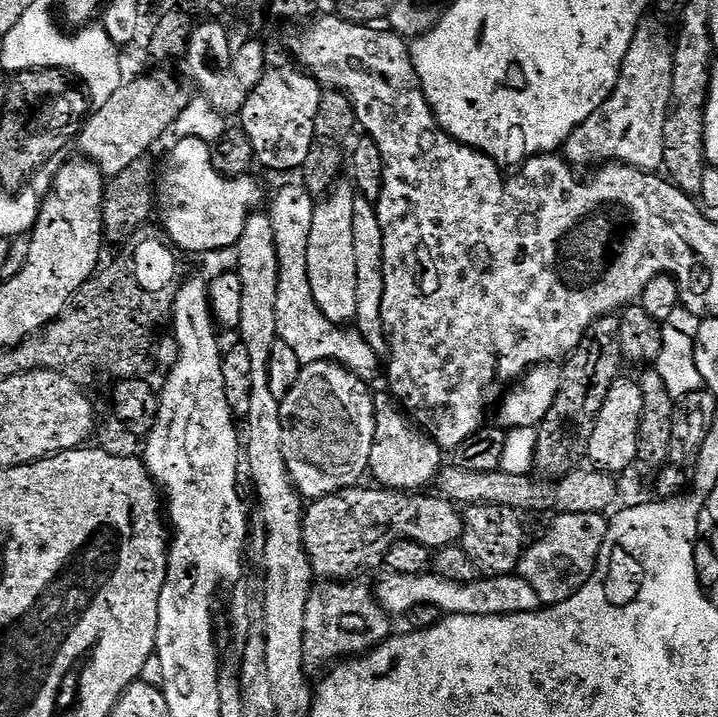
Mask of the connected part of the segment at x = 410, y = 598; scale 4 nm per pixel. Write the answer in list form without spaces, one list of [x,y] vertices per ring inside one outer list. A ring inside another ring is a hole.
[[[429,570],[427,572],[419,572],[416,576],[414,574],[398,574],[397,572],[385,575],[385,580],[380,585],[375,585],[374,591],[379,599],[380,605],[386,609],[393,617],[399,618],[400,615],[410,614],[418,606],[434,606],[441,612],[441,614],[447,614],[450,616],[461,616],[462,614],[474,614],[475,616],[505,616],[506,614],[526,614],[527,612],[537,612],[542,606],[538,594],[534,594],[534,586],[530,586],[530,582],[526,582],[524,577],[519,574],[513,574],[511,576],[484,576],[483,578],[477,578],[471,580],[468,584],[462,582],[450,582],[446,578],[437,576],[435,572]]]

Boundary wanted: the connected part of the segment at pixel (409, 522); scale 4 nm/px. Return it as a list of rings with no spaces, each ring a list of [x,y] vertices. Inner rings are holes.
[[[383,486],[343,488],[321,500],[313,500],[304,514],[304,545],[312,563],[312,575],[321,581],[351,581],[359,572],[385,563],[396,540],[413,540],[439,550],[461,543],[464,518],[461,509],[439,494],[398,492]]]

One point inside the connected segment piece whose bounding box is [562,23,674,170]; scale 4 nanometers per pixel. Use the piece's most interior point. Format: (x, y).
(628, 128)

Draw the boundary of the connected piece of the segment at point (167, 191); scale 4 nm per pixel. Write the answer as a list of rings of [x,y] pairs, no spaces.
[[[180,138],[168,156],[168,169],[158,176],[158,220],[167,239],[181,253],[235,249],[242,230],[264,198],[251,175],[224,176],[212,165],[209,141]]]

